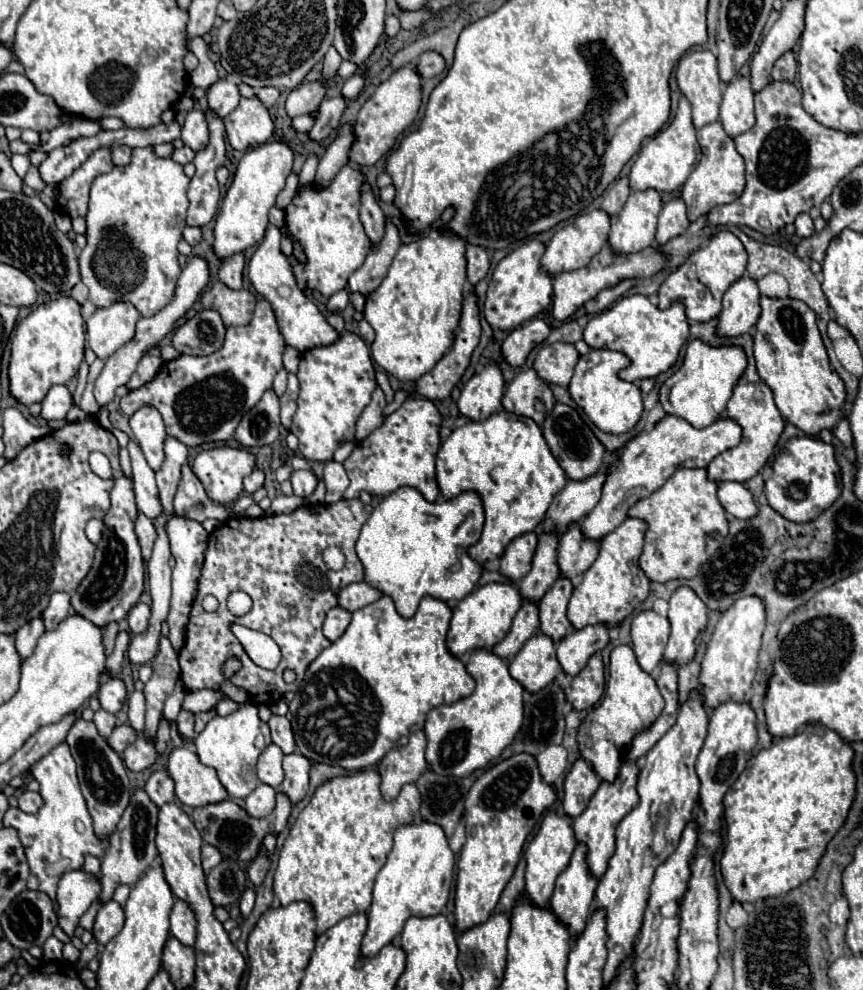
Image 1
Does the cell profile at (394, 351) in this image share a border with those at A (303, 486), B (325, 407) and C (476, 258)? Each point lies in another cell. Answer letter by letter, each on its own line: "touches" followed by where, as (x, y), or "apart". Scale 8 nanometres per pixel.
A: apart
B: touches (371, 354)
C: touches (466, 262)

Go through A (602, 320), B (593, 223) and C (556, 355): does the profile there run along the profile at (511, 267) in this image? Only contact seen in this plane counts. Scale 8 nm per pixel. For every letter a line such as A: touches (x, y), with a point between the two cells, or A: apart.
A: apart
B: touches (540, 265)
C: apart

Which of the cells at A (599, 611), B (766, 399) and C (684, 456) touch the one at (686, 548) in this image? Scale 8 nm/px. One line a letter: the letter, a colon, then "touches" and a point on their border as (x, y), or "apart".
A: touches (642, 545)
B: touches (709, 478)
C: touches (662, 485)

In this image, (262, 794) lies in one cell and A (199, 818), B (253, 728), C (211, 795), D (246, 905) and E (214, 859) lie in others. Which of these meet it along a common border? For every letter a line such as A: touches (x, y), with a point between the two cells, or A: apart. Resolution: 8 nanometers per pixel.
A: touches (263, 816)
B: touches (251, 792)
C: apart
D: apart
E: apart

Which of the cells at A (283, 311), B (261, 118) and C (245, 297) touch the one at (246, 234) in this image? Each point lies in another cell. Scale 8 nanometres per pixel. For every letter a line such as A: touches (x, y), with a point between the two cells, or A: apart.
A: touches (262, 237)
B: touches (255, 146)
C: apart

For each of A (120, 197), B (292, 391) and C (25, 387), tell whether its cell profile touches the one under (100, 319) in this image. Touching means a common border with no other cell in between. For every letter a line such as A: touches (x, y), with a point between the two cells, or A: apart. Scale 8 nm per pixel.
A: touches (123, 301)
B: apart
C: touches (85, 334)

